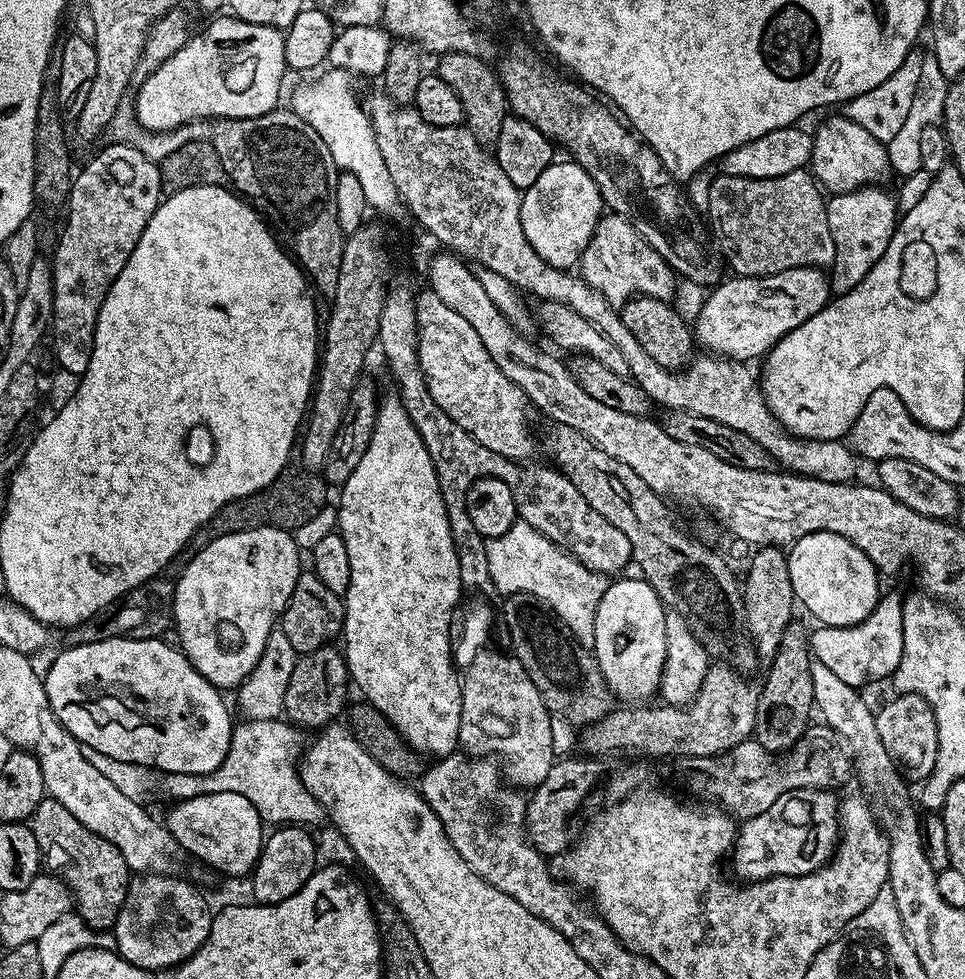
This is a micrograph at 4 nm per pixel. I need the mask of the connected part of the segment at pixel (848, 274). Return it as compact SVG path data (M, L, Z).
M868 185L856 191L835 193L826 202L827 222L834 241L835 258L830 270L829 287L833 295L848 293L882 258L899 225L897 197L881 185Z

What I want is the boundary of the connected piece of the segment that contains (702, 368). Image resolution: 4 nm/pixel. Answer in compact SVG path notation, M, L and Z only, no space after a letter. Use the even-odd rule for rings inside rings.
M711 354L695 357L684 369L668 369L658 366L649 356L644 364L632 364L626 360L633 382L649 397L651 403L665 409L682 409L688 413L700 414L712 421L722 422L754 439L769 454L769 457L783 469L800 476L816 480L851 483L857 476L857 457L849 450L847 443L839 440L802 440L784 433L776 417L769 410L764 394L747 363L715 357Z

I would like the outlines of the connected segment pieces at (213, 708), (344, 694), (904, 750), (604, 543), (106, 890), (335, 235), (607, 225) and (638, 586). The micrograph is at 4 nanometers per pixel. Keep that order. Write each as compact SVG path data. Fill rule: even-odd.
M131 635L127 636L115 636L114 638L110 638L109 640L99 640L98 642L90 642L89 644L83 644L82 646L74 646L73 648L65 647L63 649L64 652L60 652L56 657L52 660L52 665L48 668L48 673L45 671L43 673L42 679L44 682L44 697L48 700L48 705L52 707L52 713L55 714L56 720L63 726L70 735L80 743L85 749L91 750L92 752L97 752L98 754L102 754L106 758L114 758L118 762L126 762L127 764L141 764L142 766L146 766L147 768L153 769L158 772L173 772L174 774L194 774L195 776L201 776L202 774L210 774L214 770L218 768L218 766L222 766L222 762L226 758L226 754L230 750L230 738L232 737L232 729L234 727L234 719L232 720L232 716L228 713L228 708L224 705L224 700L222 697L221 689L216 688L213 684L210 683L206 678L202 678L202 674L198 674L198 670L195 666L192 665L190 661L188 661L188 657L184 655L183 652L180 651L179 647L170 645L164 641L164 638L152 638L156 640L136 640L140 638L133 638Z
M321 646L303 653L297 659L294 672L290 675L290 682L285 690L283 715L301 729L304 727L318 730L333 723L339 717L336 715L340 711L341 715L349 703L348 662L344 659L339 647L332 647L336 646Z
M903 694L886 703L875 713L878 735L890 757L905 770L909 781L927 780L937 760L937 720L927 700L918 694Z
M503 460L497 463L490 472L494 478L498 478L502 482L506 482L506 486L510 486L510 490L514 494L517 517L523 523L534 526L534 530L538 530L546 538L559 542L565 552L571 553L576 559L581 560L591 572L597 574L616 572L624 563L629 563L628 540L613 524L606 522L606 518L599 516L596 510L584 501L582 494L578 494L575 486L559 470L552 466L548 466L549 468L527 468L528 466L524 462Z
M46 798L34 810L30 827L40 847L45 869L59 874L72 892L74 908L84 923L95 930L112 930L127 900L130 870L116 846L86 830L62 802Z
M277 110L262 114L258 118L217 119L212 124L211 143L221 159L222 166L225 167L231 187L263 213L267 223L275 229L279 239L286 245L287 251L295 257L306 273L311 287L317 293L320 291L326 298L332 298L338 287L346 233L338 222L336 160L330 154L326 142L322 142L318 130L314 130L314 126L298 118L296 112Z
M604 214L580 256L579 275L613 306L622 306L634 296L649 296L671 301L678 276L670 265L652 249L625 216Z
M643 578L636 580L616 580L605 587L600 594L598 610L594 618L594 630L590 637L591 647L604 675L611 695L620 702L648 702L660 690L660 675L666 662L666 615L665 605L659 596ZM630 672L636 672L636 684L628 680Z

